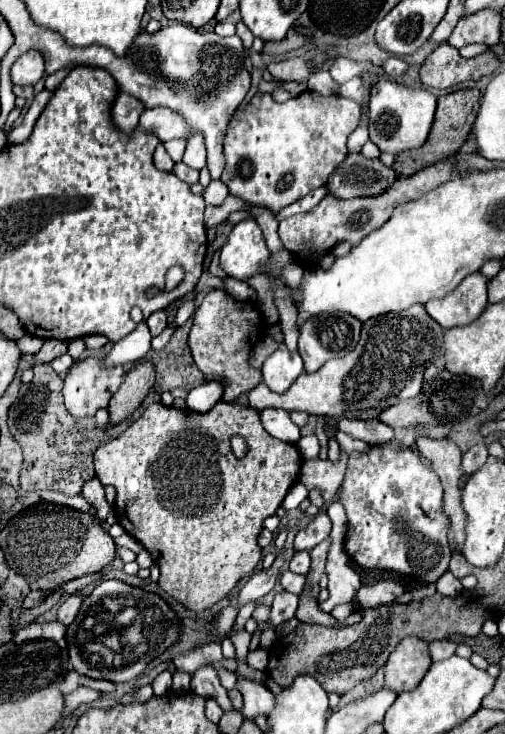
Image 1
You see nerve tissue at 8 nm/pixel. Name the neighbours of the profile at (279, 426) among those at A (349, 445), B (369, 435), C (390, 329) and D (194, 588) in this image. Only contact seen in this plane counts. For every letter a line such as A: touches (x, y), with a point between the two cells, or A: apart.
A: apart
B: apart
C: touches (275, 408)
D: touches (271, 434)

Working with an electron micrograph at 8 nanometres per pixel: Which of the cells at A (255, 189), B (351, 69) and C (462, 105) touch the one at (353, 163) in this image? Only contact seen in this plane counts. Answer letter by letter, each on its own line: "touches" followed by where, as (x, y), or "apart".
A: touches (335, 169)
B: apart
C: touches (395, 171)

